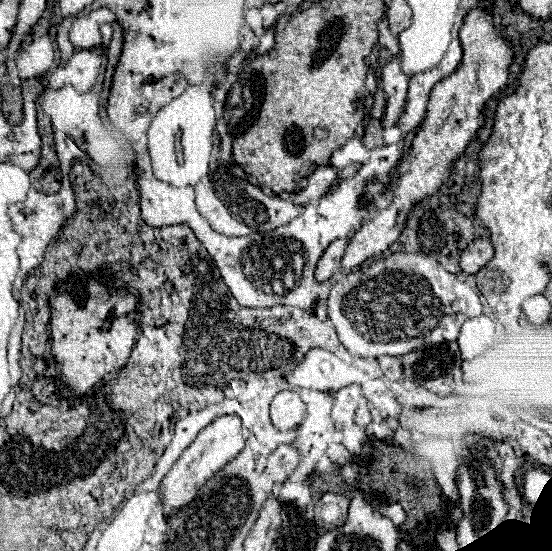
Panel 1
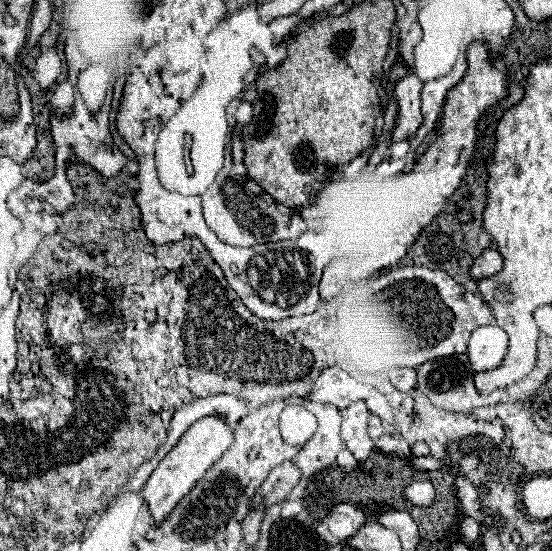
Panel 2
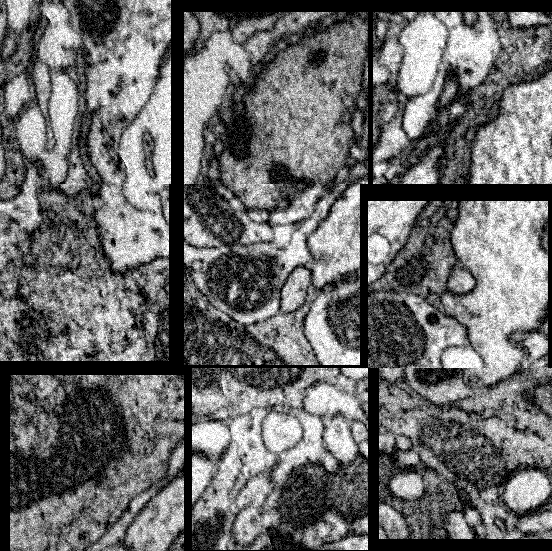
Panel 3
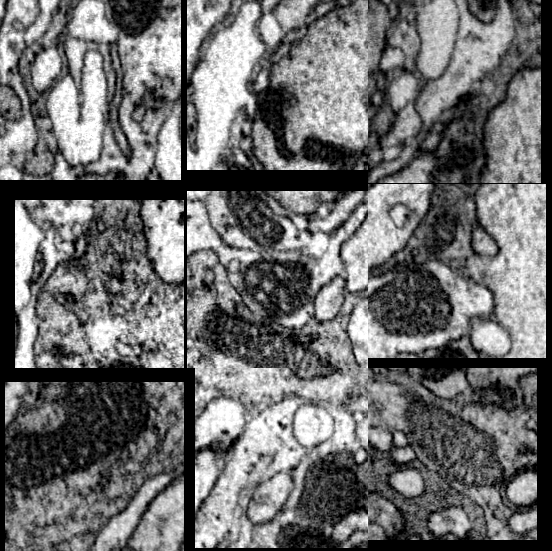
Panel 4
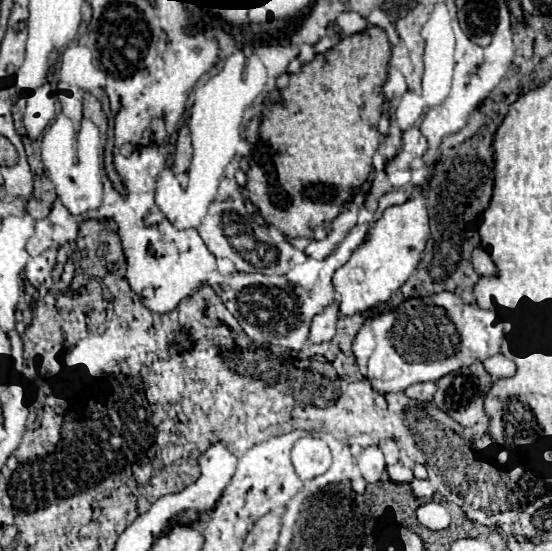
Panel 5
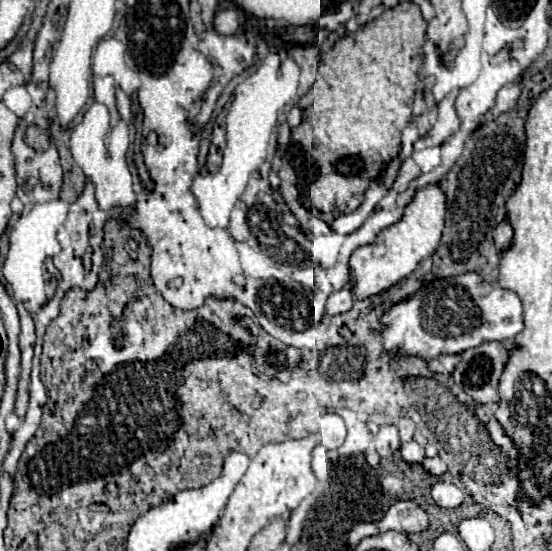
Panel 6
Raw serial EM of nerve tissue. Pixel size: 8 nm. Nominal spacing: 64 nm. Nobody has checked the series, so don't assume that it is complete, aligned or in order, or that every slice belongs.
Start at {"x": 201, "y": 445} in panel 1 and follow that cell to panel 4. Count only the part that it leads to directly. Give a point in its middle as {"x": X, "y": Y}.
{"x": 163, "y": 529}

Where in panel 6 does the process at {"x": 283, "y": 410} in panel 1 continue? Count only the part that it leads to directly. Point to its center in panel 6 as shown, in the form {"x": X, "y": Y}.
{"x": 328, "y": 432}

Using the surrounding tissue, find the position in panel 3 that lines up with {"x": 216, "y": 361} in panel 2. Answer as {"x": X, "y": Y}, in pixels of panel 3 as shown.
{"x": 205, "y": 384}

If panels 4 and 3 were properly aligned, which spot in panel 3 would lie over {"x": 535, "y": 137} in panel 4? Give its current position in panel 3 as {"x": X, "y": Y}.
{"x": 525, "y": 155}

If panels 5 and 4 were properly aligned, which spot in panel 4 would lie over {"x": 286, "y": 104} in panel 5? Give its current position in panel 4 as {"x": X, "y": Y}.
{"x": 299, "y": 62}

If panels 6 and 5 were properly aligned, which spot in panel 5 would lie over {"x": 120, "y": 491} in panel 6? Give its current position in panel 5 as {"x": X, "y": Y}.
{"x": 106, "y": 500}

